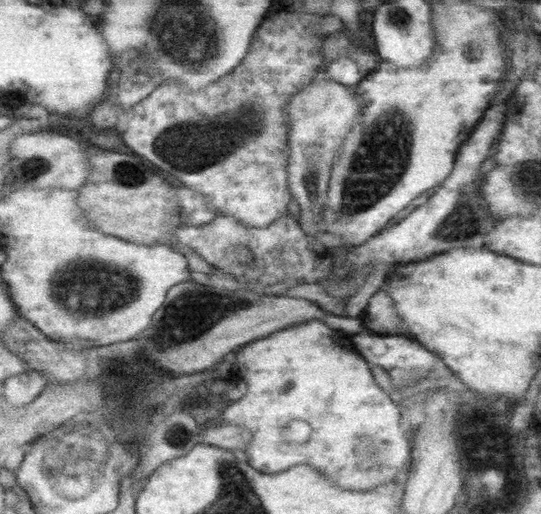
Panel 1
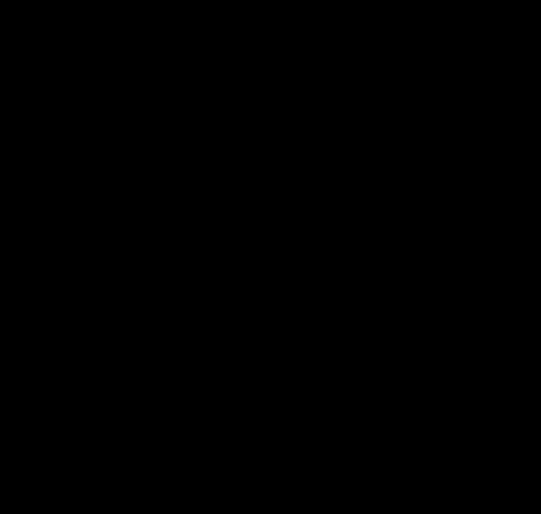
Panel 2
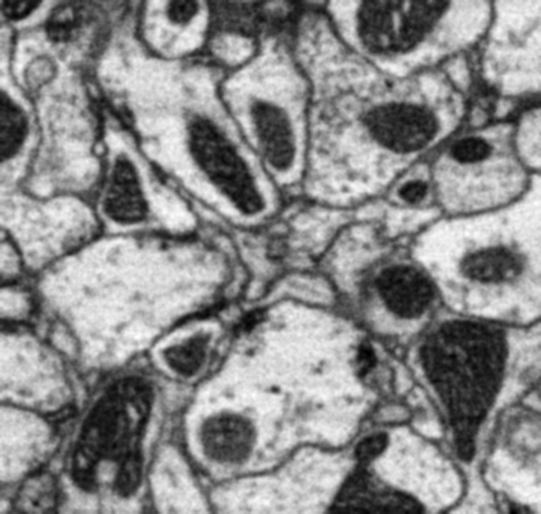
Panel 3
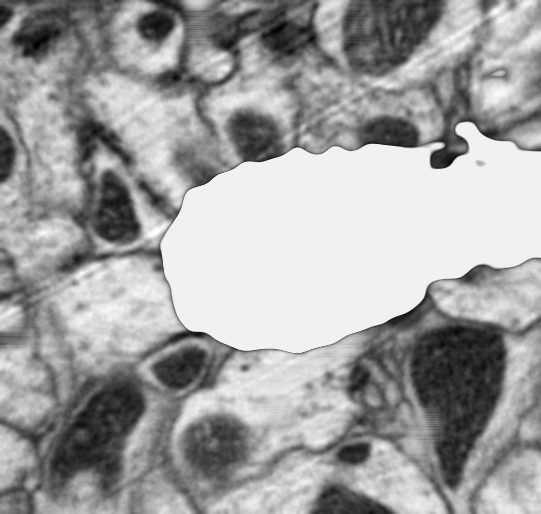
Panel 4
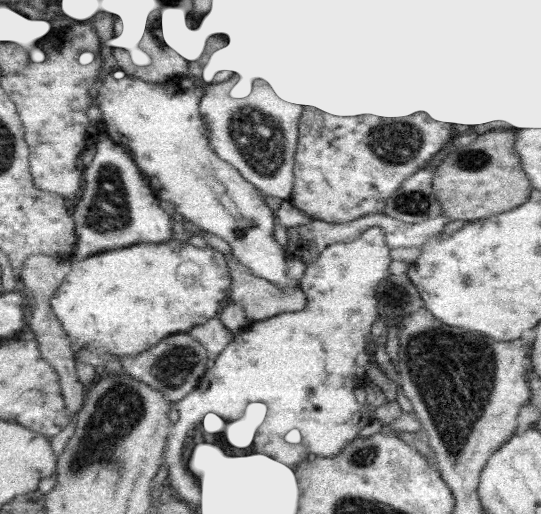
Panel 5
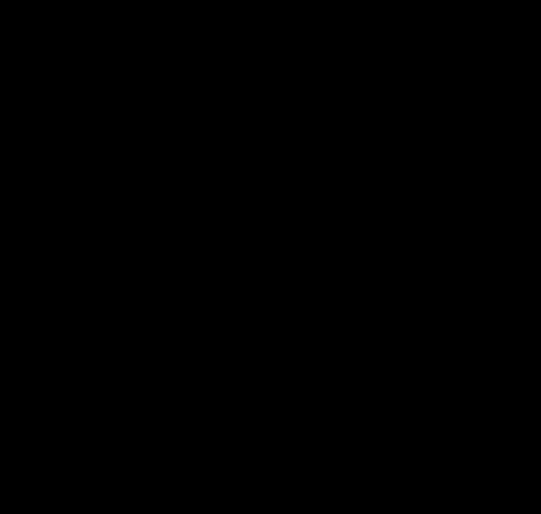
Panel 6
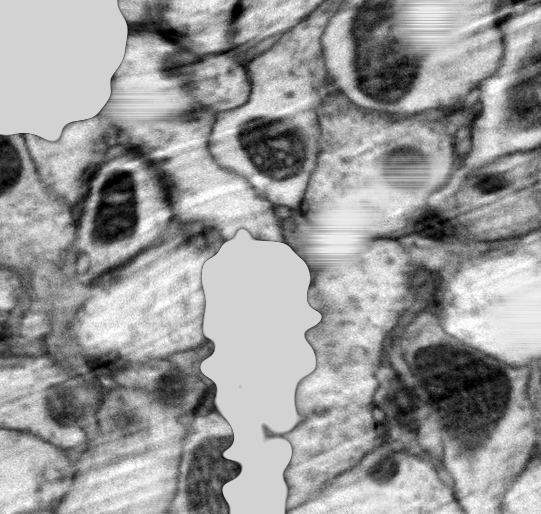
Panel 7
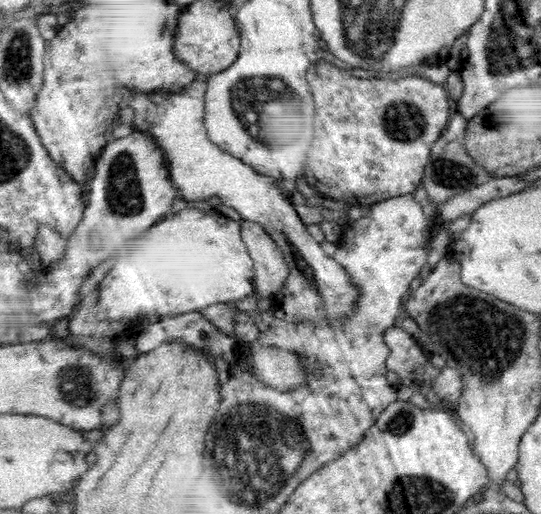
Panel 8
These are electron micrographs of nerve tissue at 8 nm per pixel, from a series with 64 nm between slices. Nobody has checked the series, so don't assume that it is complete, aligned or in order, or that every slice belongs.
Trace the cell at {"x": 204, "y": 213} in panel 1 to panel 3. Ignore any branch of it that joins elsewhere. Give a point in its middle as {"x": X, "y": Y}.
{"x": 414, "y": 188}

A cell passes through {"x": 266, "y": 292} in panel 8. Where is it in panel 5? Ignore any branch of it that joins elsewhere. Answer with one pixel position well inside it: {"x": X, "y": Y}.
{"x": 262, "y": 299}

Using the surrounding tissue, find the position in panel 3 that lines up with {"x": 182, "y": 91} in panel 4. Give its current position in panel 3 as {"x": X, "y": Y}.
{"x": 202, "y": 75}

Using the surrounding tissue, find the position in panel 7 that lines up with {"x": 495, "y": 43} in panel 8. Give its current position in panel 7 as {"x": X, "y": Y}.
{"x": 509, "y": 101}

